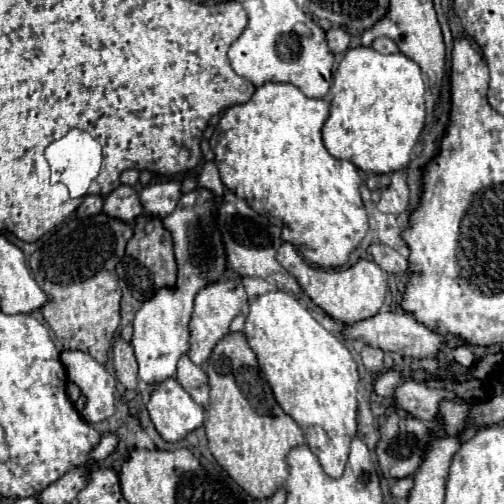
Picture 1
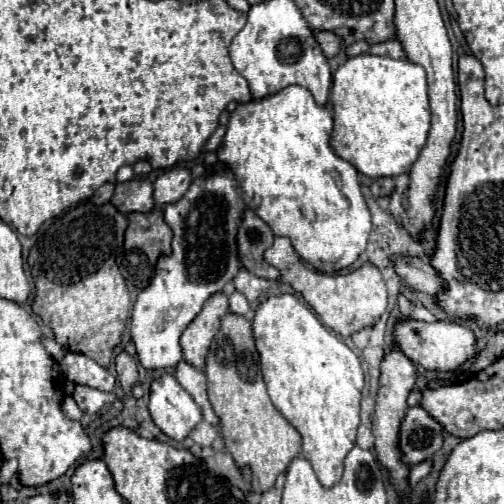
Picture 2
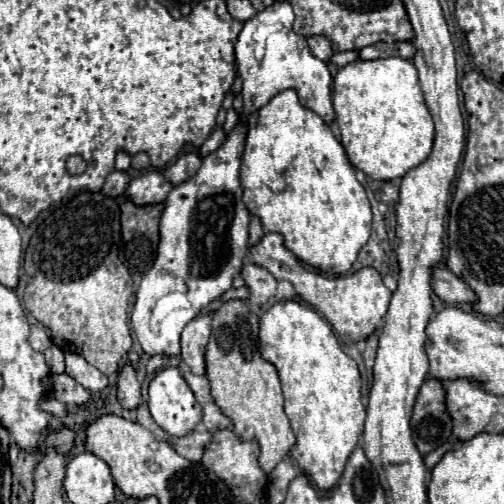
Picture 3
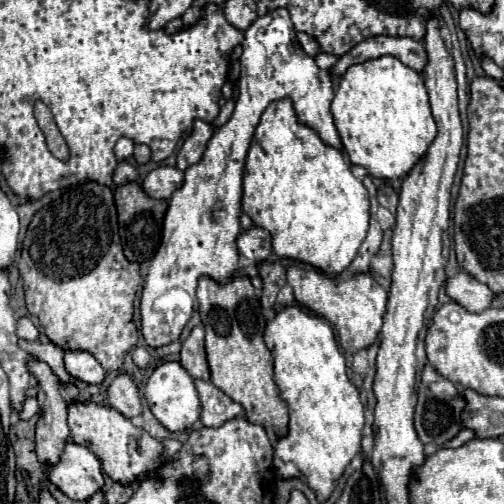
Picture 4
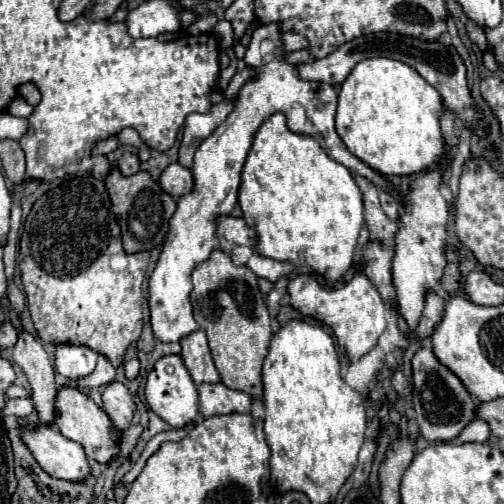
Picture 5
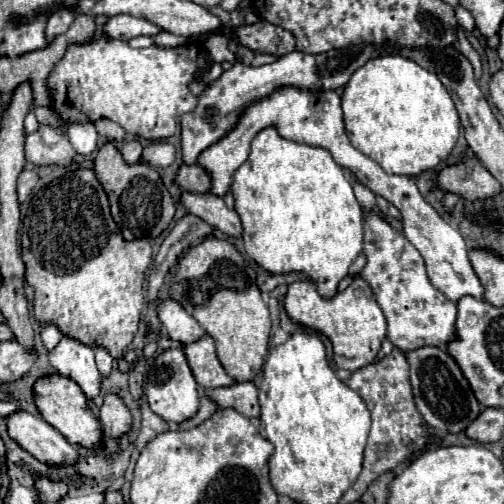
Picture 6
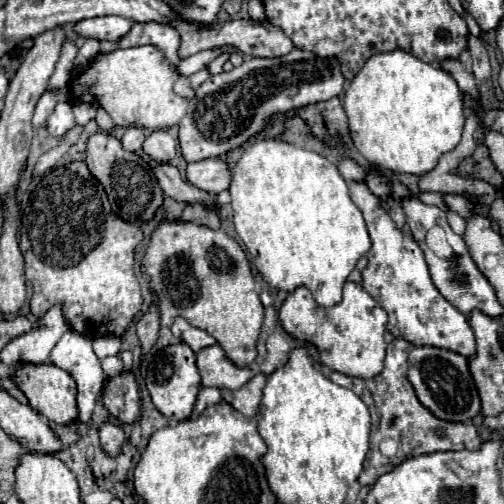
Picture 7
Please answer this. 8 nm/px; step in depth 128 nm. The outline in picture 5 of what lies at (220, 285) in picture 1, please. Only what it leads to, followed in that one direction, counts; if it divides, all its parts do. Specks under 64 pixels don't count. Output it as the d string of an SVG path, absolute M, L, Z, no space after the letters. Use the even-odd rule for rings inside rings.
M196 330L196 332L188 334L186 338L182 338L180 344L182 344L184 366L188 368L196 386L204 384L204 382L208 382L208 384L220 382L220 374L210 356L210 348L208 348L204 330Z

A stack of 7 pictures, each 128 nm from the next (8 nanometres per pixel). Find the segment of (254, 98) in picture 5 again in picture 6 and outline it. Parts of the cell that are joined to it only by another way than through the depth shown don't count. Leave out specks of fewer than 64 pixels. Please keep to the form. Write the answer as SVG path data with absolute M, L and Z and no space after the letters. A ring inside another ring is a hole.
M286 86L286 88L280 88L278 92L274 92L272 96L252 104L244 112L244 116L240 118L240 124L236 124L236 128L228 136L224 136L224 140L212 144L212 148L206 148L200 154L198 164L208 168L210 176L212 176L212 190L210 190L212 194L224 196L230 190L232 174L236 172L238 166L242 166L246 162L252 138L260 130L264 130L266 126L274 126L278 130L278 134L286 140L326 148L342 168L348 168L374 194L392 202L402 214L404 236L416 246L416 250L426 260L426 270L428 270L430 282L448 300L458 302L466 294L474 296L476 300L484 300L484 286L478 280L476 272L472 270L472 264L468 260L468 250L466 250L466 244L464 244L464 238L460 236L460 232L442 220L442 216L422 198L416 184L408 176L384 172L378 162L370 160L368 156L364 156L360 150L356 150L350 144L350 140L346 136L346 128L344 128L340 96L336 92L310 92L310 90L298 90L298 88ZM176 300L160 302L158 316L160 316L160 322L166 328L168 336L182 344L192 344L206 334L198 326L198 322L192 316L188 316L188 312L184 312L184 308L180 304L176 304Z

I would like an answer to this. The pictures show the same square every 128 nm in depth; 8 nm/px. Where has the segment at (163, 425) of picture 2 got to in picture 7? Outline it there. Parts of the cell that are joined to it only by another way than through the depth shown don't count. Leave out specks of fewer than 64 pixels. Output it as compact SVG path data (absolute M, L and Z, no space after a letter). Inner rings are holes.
M184 342L166 346L164 350L158 350L152 356L152 362L148 364L148 374L146 374L146 388L152 396L154 406L172 422L180 422L190 418L198 390L200 390L200 374L196 368L196 354L192 348Z

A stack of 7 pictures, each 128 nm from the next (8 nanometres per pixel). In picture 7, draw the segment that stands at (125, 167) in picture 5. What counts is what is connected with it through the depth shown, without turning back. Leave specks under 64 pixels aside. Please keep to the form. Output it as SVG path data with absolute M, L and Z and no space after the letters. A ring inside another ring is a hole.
M130 126L130 128L126 128L126 132L124 132L124 136L122 136L120 142L122 142L122 148L124 148L124 150L138 152L138 150L142 148L144 138L146 138L146 134L144 134L142 128L138 128L138 126Z

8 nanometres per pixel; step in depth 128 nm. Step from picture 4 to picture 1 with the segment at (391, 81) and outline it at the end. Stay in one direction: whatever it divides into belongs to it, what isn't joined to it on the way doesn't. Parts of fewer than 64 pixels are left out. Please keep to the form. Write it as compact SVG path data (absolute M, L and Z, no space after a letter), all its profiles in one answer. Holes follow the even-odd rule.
M352 48L338 64L330 92L330 118L322 128L322 136L326 150L334 158L348 160L356 168L372 174L390 174L410 164L412 150L418 144L420 132L426 124L426 84L420 66L414 60L410 60L402 52L380 54L374 48Z

